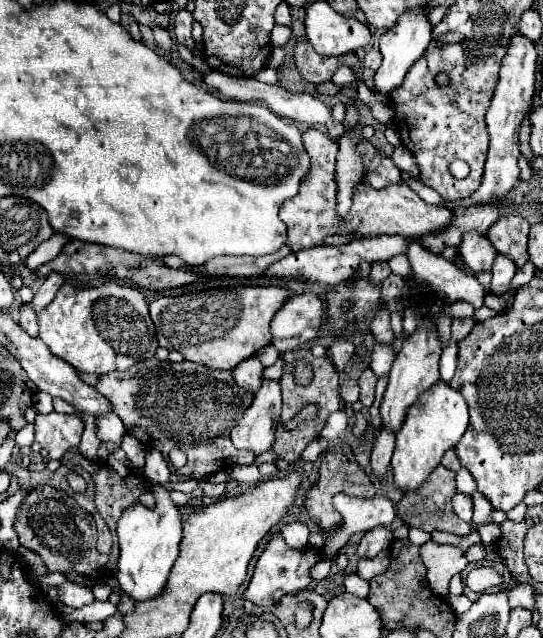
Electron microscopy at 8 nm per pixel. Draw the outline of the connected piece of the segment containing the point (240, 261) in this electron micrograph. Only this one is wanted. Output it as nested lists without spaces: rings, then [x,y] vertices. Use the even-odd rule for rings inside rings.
[[[283,245],[276,253],[266,256],[219,256],[209,259],[203,267],[197,267],[197,271],[217,271],[221,275],[250,278],[261,275],[271,263],[291,252],[290,247]]]

